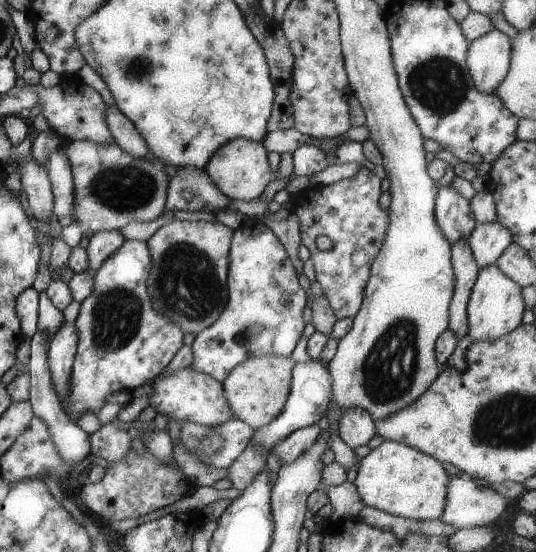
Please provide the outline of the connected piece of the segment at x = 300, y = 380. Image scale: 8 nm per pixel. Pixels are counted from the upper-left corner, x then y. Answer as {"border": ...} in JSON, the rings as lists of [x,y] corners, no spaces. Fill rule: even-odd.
{"border":[[[306,360],[294,364],[291,369],[291,384],[282,411],[270,423],[253,430],[249,442],[261,445],[269,453],[272,444],[290,435],[294,430],[316,424],[325,415],[331,395],[331,377],[327,367],[316,360]]]}

